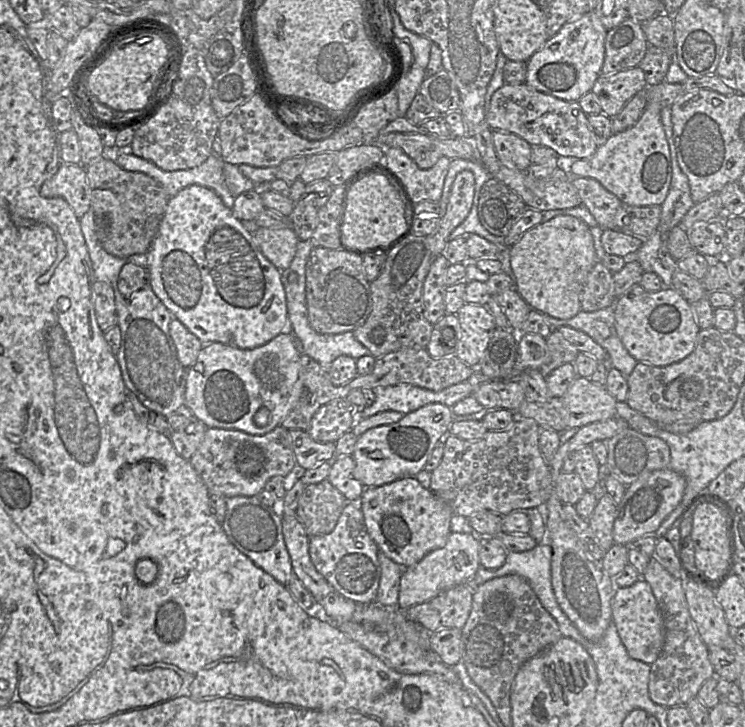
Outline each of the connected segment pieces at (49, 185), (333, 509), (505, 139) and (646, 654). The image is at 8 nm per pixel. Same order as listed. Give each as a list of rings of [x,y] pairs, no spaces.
[[[61,163],[55,174],[42,185],[45,197],[61,197],[81,219],[91,208],[91,190],[85,167]]]
[[[328,480],[304,487],[296,517],[309,537],[329,534],[348,500]]]
[[[493,130],[493,143],[501,164],[515,170],[526,170],[532,164],[532,146],[516,134]]]
[[[640,578],[631,586],[620,587],[614,592],[611,605],[612,622],[615,624],[629,656],[643,663],[653,664],[664,645],[665,625],[663,614],[651,586]]]

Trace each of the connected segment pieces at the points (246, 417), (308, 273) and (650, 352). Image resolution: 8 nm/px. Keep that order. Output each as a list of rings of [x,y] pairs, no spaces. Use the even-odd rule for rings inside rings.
[[[281,333],[266,344],[253,349],[239,349],[219,342],[204,344],[196,363],[186,371],[185,406],[188,407],[194,416],[204,423],[207,428],[236,429],[251,435],[263,435],[280,426],[288,413],[294,408],[296,403],[300,401],[300,394],[302,392],[301,375],[300,354],[295,347],[295,340],[292,334]],[[260,408],[266,408],[269,411],[269,421],[264,426],[257,426],[253,421],[255,413]]]
[[[314,247],[305,266],[306,304],[311,327],[320,334],[353,332],[372,311],[370,282],[362,265],[363,256],[344,248]]]
[[[639,284],[615,300],[615,328],[624,347],[638,362],[668,366],[695,348],[698,332],[691,304],[674,288],[648,292]]]

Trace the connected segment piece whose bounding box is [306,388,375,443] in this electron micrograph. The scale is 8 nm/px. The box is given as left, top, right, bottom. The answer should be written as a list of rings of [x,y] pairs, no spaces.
[[[356,388],[346,399],[338,399],[321,406],[313,415],[306,432],[319,443],[335,443],[345,433],[352,431],[360,421],[360,407],[375,400],[374,390]]]

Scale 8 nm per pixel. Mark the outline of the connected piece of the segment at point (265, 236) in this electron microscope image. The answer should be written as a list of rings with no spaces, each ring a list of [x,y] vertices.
[[[259,227],[252,235],[274,266],[279,270],[290,266],[300,240],[292,227]]]

